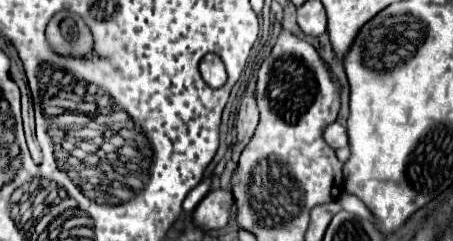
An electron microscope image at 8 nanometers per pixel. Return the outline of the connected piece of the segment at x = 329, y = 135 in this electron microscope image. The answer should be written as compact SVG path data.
M338 122L330 124L326 130L324 130L324 138L326 142L332 146L332 148L344 148L348 146L348 134L346 134L346 128Z

